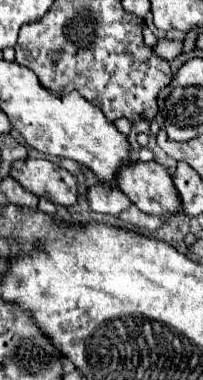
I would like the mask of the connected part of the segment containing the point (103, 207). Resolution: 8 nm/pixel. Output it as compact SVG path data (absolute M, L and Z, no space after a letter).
M93 184L87 190L87 200L95 212L111 216L119 216L125 208L129 208L129 198L121 190L107 188L105 184Z

